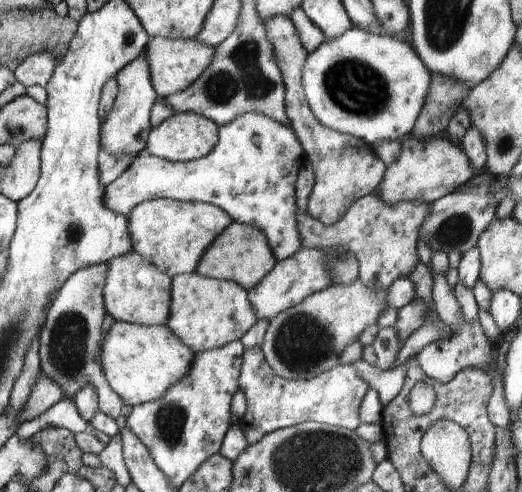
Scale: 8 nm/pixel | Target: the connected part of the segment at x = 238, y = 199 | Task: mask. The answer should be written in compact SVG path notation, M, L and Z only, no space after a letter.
M248 112L219 128L219 142L213 152L202 159L178 163L151 156L146 150L140 152L130 167L106 186L104 206L122 216L130 216L134 208L150 200L211 203L222 208L234 221L258 228L266 236L274 258L285 260L302 249L296 220L299 209L296 204L296 183L305 160L302 146L290 127L277 124L264 114Z

